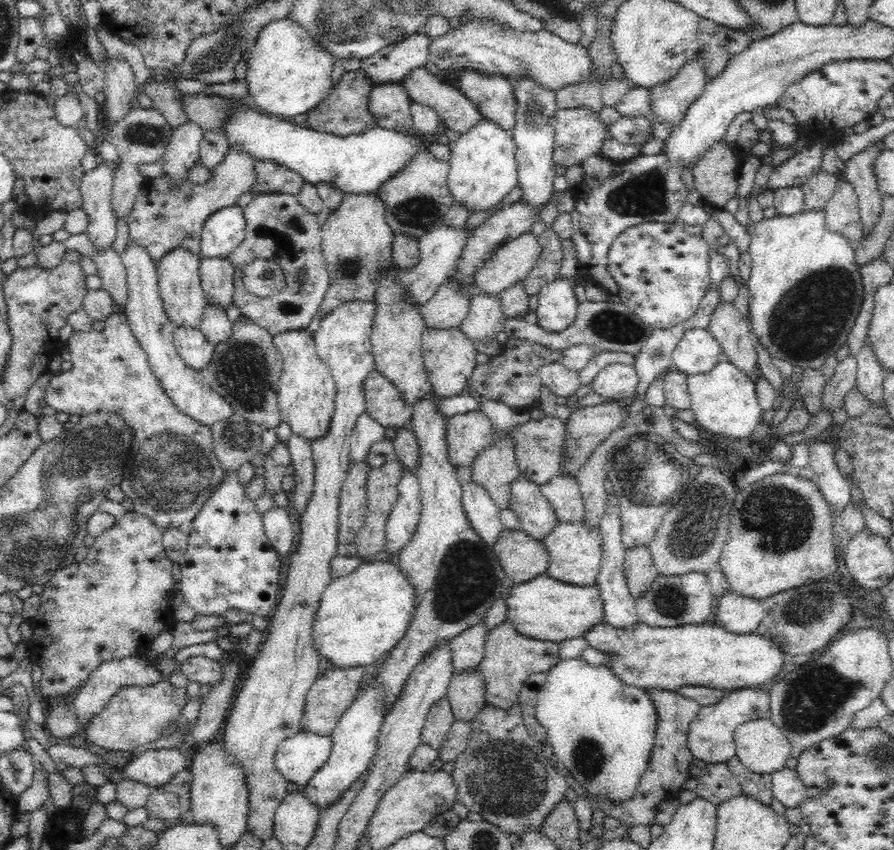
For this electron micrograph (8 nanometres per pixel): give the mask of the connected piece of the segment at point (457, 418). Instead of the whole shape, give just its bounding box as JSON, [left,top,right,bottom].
[446,409,498,468]

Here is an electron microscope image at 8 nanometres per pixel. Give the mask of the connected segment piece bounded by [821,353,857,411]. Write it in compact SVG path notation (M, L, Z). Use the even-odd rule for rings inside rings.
M849 353L844 359L837 362L832 378L826 382L822 402L825 410L836 410L842 406L846 393L856 386L857 357Z

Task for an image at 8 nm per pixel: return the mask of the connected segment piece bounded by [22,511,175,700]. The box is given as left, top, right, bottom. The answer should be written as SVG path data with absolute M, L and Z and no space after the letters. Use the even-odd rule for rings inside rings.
M126 511L122 518L116 519L108 530L95 538L81 563L73 562L59 568L44 584L40 594L42 606L30 621L33 627L31 643L22 647L22 653L42 667L43 677L37 690L40 695L63 700L64 694L83 686L92 670L105 660L145 654L152 638L164 630L170 631L175 622L170 604L175 580L173 562L163 549L162 532L151 518Z

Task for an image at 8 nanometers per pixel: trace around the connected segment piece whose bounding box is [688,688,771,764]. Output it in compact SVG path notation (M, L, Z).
M761 688L732 689L718 702L711 706L699 709L688 732L688 747L692 751L692 757L704 761L704 763L726 763L737 755L736 728L744 722L757 719L771 719L771 699L767 692Z

